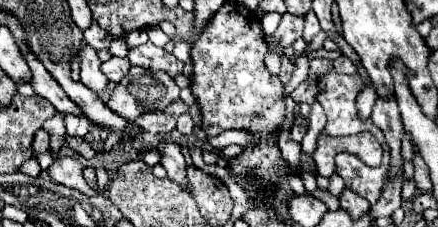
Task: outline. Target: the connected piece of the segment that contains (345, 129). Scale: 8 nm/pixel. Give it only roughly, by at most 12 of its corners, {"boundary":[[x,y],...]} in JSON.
{"boundary":[[335,69],[319,77],[317,101],[327,125],[321,135],[341,137],[369,131],[371,121],[359,121],[355,97],[361,77]]}

